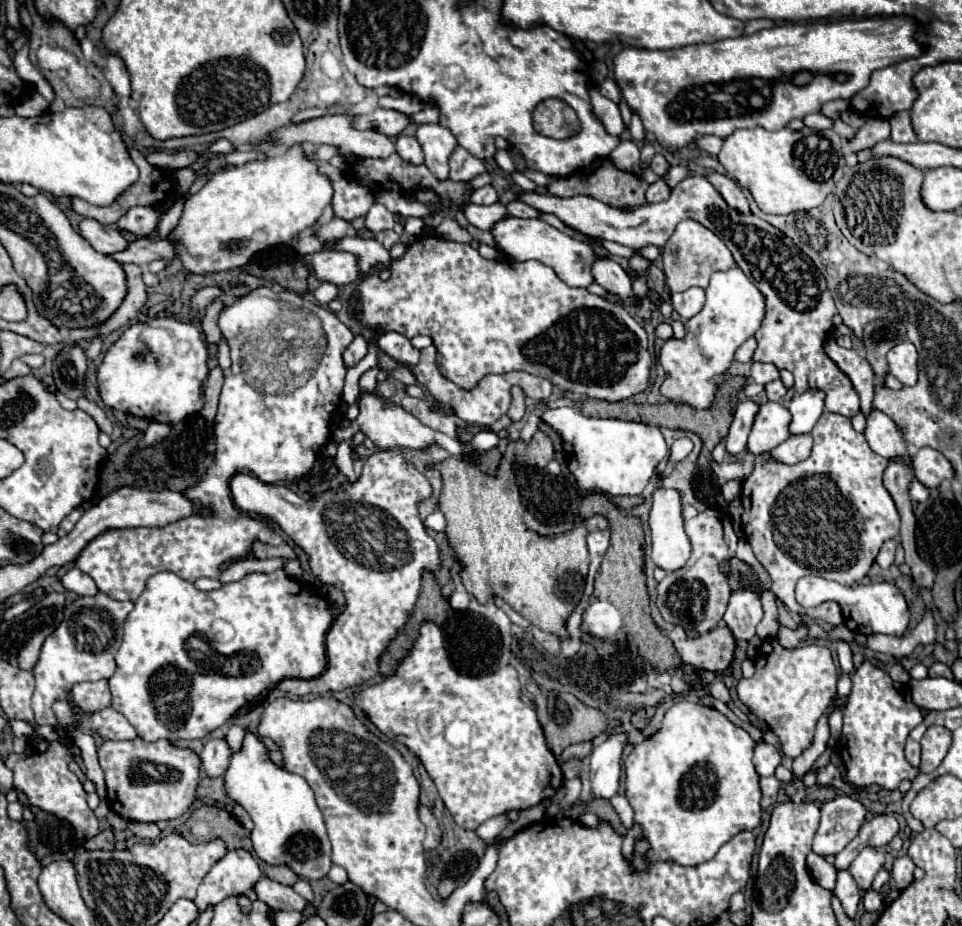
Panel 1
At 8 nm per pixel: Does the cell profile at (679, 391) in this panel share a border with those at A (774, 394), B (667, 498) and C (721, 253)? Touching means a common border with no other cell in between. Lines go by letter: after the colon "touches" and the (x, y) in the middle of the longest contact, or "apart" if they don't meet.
A: apart
B: apart
C: touches (716, 272)

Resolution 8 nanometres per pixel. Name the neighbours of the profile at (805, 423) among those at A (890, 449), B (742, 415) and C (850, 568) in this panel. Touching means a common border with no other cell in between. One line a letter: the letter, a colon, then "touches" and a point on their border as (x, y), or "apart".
A: apart
B: apart
C: touches (817, 421)

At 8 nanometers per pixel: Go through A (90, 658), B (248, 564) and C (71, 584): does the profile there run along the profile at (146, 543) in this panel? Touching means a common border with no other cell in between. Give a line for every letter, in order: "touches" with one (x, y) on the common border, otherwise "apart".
A: touches (113, 597)
B: touches (240, 558)
C: touches (88, 575)

